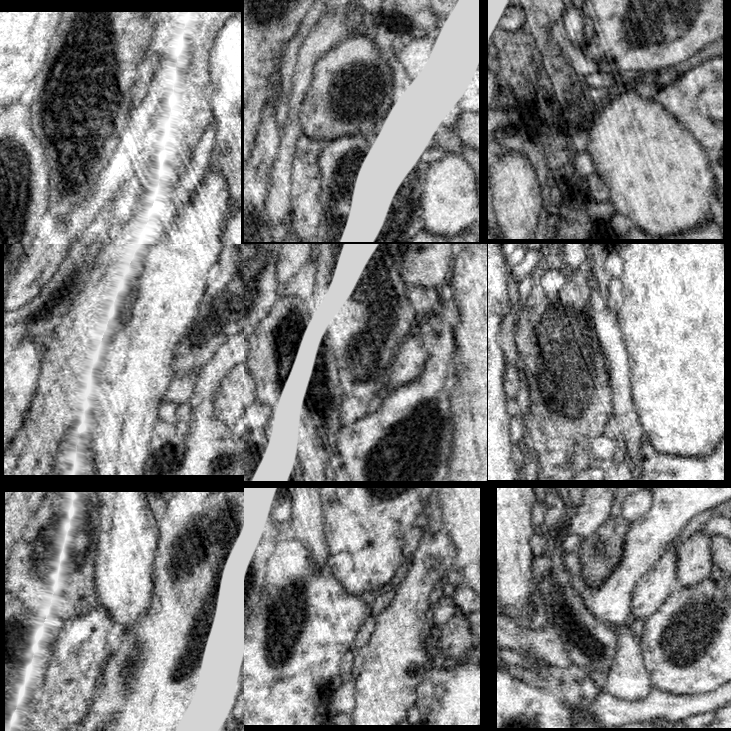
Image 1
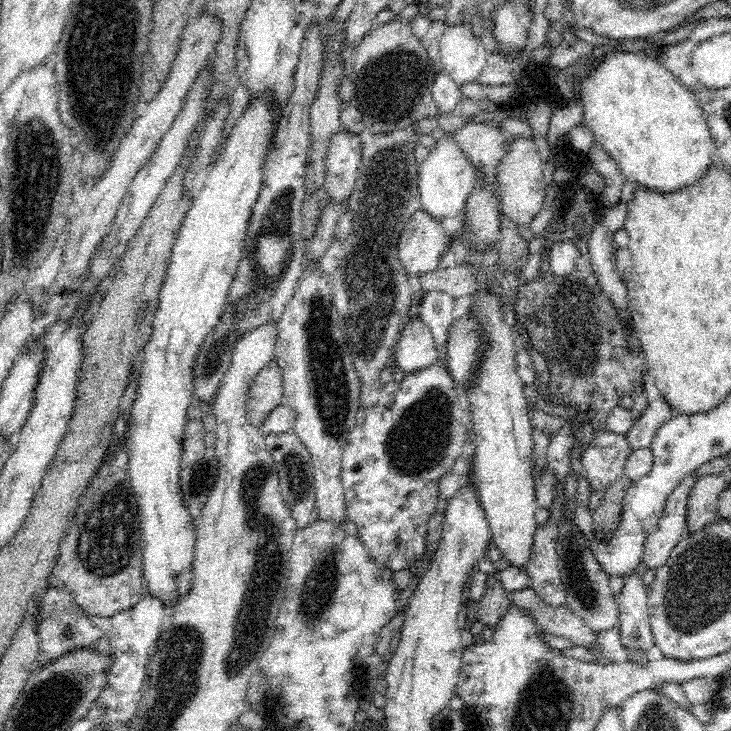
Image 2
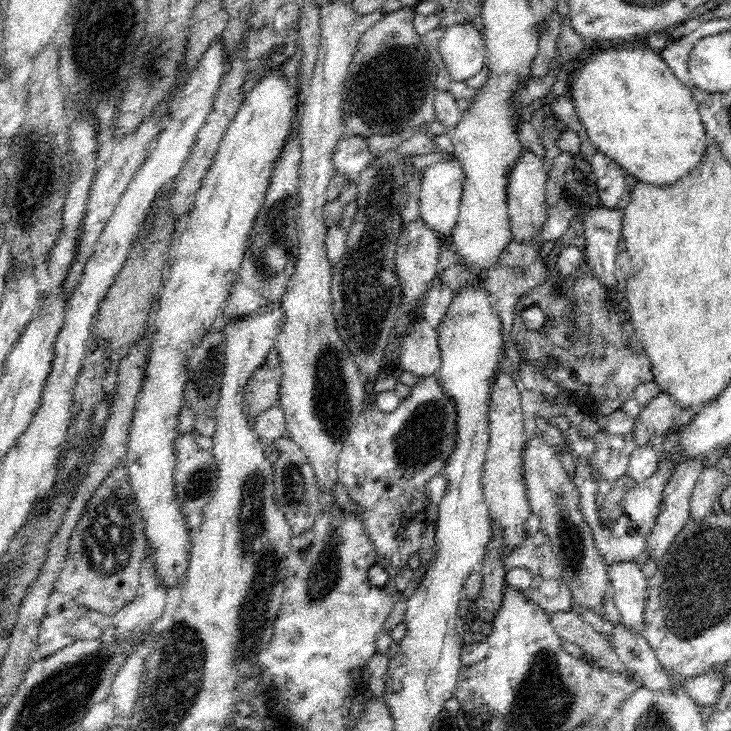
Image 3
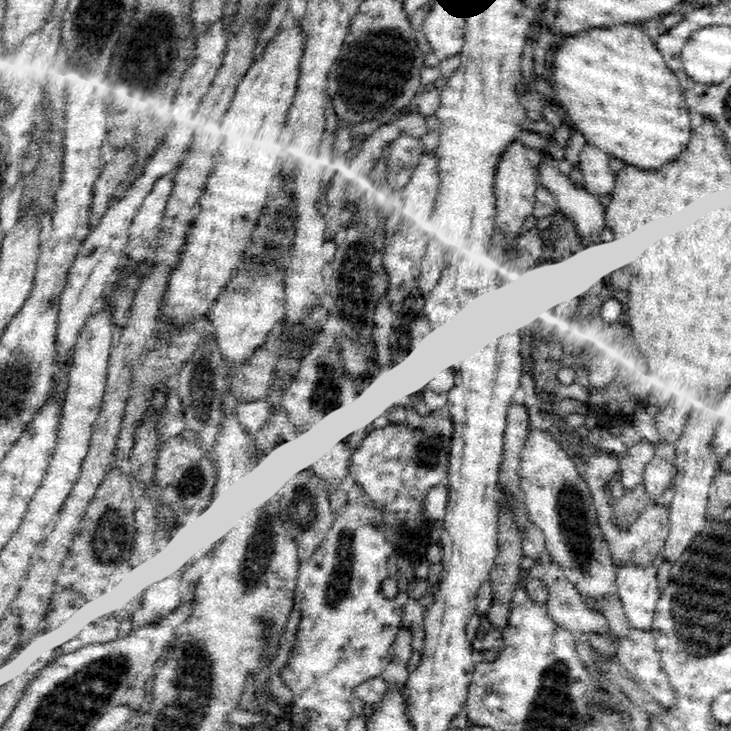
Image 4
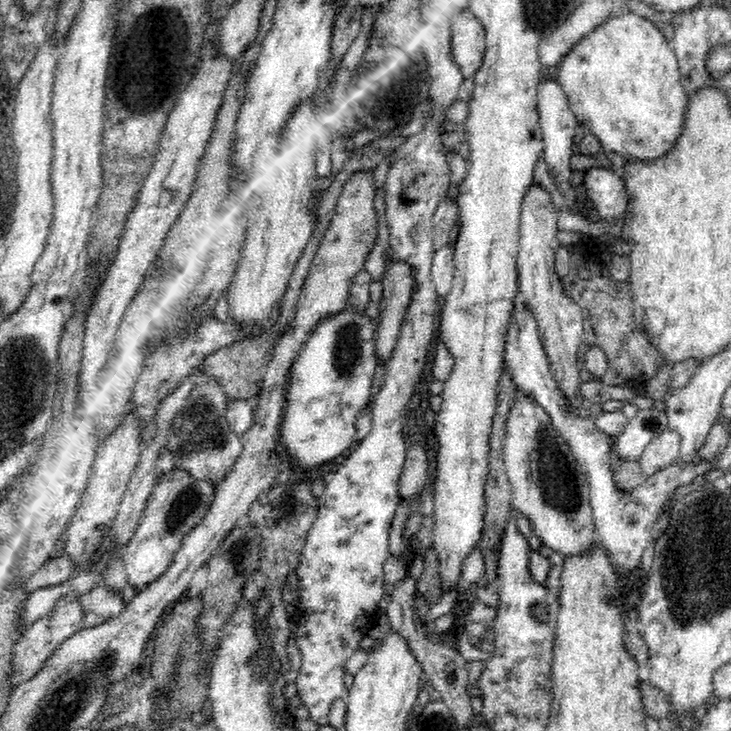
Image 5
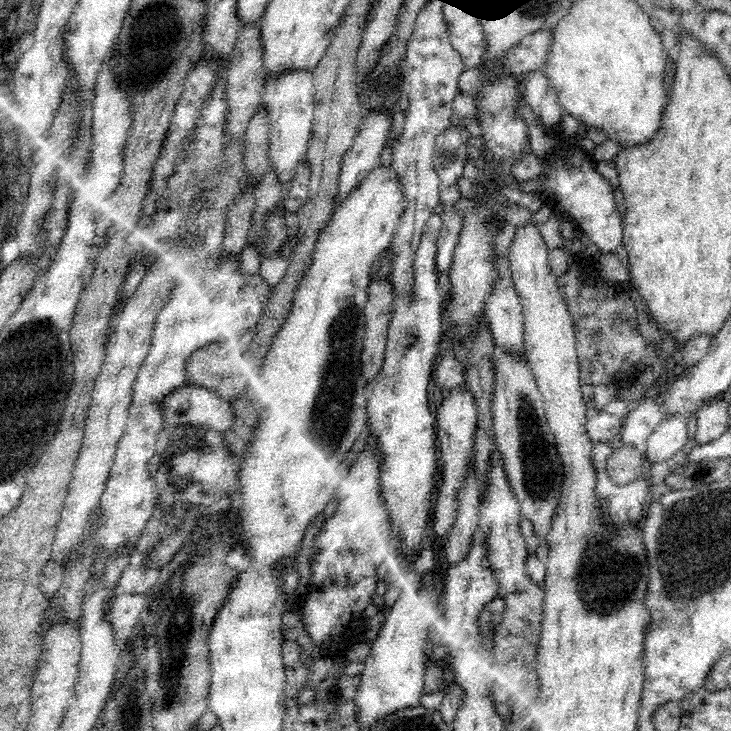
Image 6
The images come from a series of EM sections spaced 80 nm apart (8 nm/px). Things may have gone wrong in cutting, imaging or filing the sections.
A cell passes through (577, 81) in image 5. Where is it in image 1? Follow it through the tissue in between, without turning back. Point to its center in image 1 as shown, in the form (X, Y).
(658, 174)

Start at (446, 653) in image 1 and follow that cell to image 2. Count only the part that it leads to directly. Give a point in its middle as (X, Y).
(496, 602)

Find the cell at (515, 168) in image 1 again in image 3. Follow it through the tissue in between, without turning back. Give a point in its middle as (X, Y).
(527, 207)

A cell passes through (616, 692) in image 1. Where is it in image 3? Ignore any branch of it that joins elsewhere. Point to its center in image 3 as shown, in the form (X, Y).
(627, 581)

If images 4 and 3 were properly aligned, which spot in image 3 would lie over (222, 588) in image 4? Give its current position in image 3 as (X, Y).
(210, 574)

